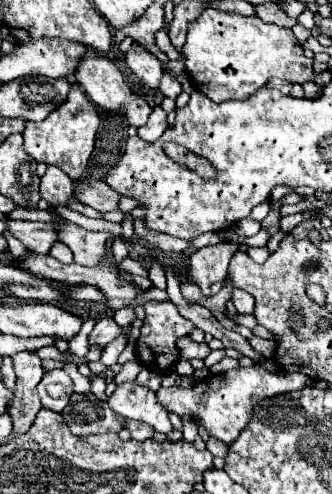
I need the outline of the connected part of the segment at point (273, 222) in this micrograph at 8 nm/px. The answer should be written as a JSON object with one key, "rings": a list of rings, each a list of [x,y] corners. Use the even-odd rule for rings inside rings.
{"rings":[[[281,201],[273,203],[271,213],[263,219],[263,229],[267,229],[269,233],[277,233],[279,231],[279,209],[281,209]]]}

